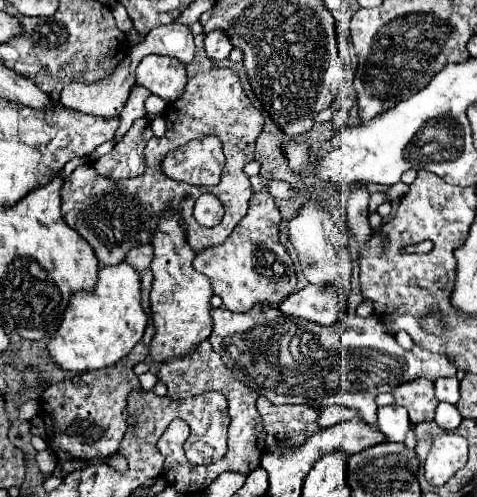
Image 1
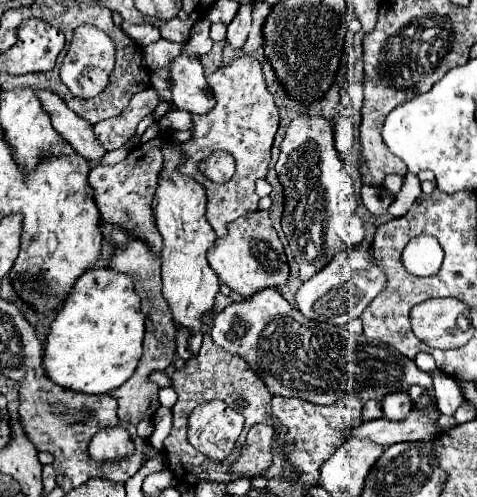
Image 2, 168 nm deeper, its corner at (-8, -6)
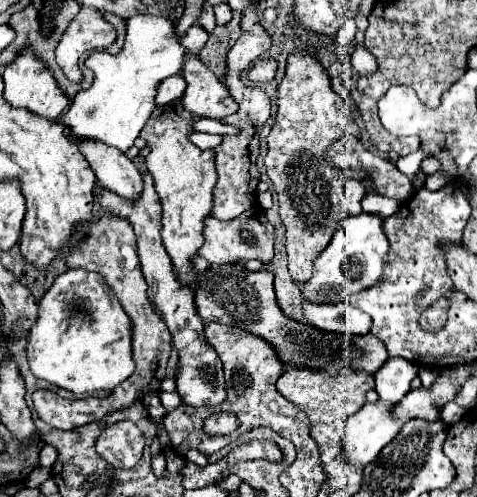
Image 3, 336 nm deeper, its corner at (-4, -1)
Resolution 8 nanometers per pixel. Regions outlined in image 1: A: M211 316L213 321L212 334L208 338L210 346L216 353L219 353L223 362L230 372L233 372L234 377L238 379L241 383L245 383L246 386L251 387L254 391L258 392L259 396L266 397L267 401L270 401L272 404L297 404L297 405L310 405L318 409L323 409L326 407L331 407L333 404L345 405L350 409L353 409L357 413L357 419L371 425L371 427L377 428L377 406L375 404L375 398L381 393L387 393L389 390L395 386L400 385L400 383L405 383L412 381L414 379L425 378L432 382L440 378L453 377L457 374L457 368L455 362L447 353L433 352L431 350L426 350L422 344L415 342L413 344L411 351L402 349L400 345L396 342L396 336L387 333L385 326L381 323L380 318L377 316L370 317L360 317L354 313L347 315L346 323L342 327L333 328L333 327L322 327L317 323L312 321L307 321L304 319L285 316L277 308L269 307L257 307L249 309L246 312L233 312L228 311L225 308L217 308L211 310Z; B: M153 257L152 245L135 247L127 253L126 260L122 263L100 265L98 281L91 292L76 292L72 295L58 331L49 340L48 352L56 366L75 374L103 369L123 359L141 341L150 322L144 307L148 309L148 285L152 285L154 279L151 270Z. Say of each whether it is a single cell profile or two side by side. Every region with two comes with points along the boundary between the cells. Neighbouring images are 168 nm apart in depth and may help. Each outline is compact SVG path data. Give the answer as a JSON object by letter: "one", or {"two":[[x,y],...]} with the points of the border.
{"A":"one","B":{"two":[[125,261],[129,262],[140,275],[141,301],[144,306]]}}

